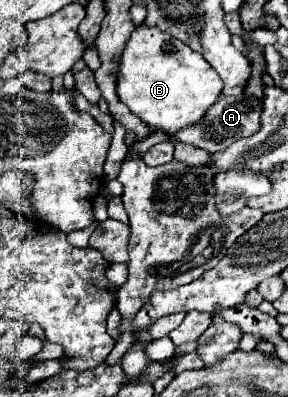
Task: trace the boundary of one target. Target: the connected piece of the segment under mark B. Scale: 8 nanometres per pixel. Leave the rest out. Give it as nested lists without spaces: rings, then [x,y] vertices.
[[[144,23],[138,25],[128,37],[124,49],[120,51],[118,71],[116,71],[116,95],[134,115],[138,115],[150,127],[156,127],[166,133],[176,133],[186,125],[198,123],[202,119],[202,113],[206,113],[206,109],[214,105],[220,91],[222,91],[222,81],[218,73],[214,73],[214,69],[206,63],[206,59],[200,53],[194,53],[182,41],[162,33],[156,27],[148,27]]]

